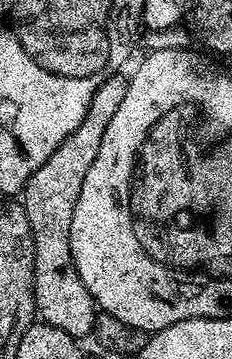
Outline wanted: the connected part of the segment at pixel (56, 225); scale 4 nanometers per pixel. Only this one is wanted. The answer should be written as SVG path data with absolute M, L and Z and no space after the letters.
M123 75L104 77L100 81L93 103L89 103L89 111L77 131L70 133L61 147L57 147L57 151L53 151L53 155L49 155L49 159L33 171L21 194L25 215L29 215L29 231L33 231L35 311L38 320L76 339L90 338L94 334L97 306L85 283L81 283L81 275L77 275L69 247L69 227L73 227L73 207L77 207L77 195L81 195L81 183L85 183L85 175L89 167L93 167L93 159L97 159L109 119L113 119L117 107L121 107L121 99L125 99L127 83L128 78Z

